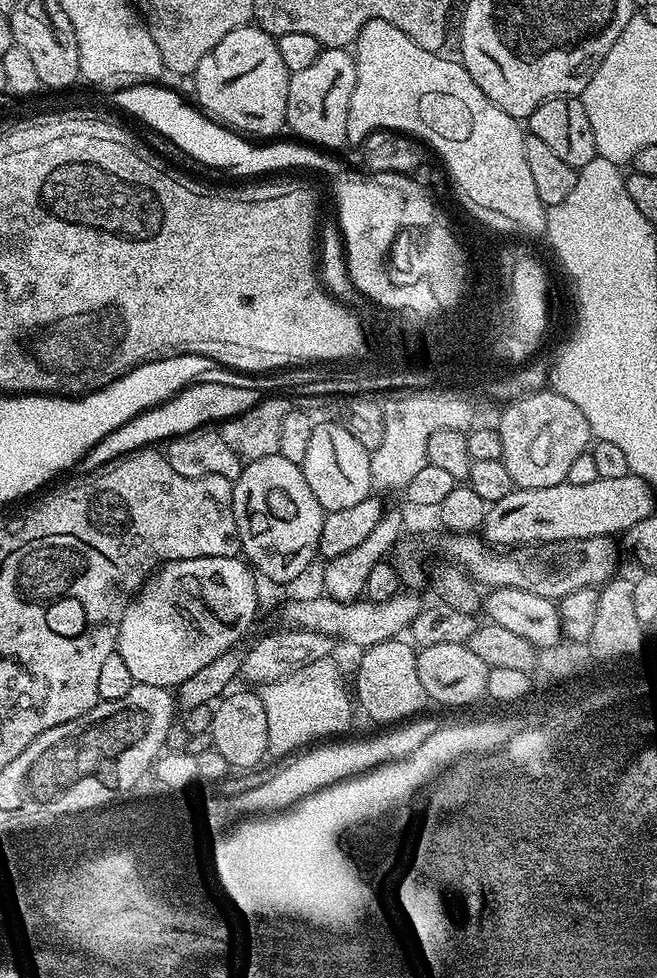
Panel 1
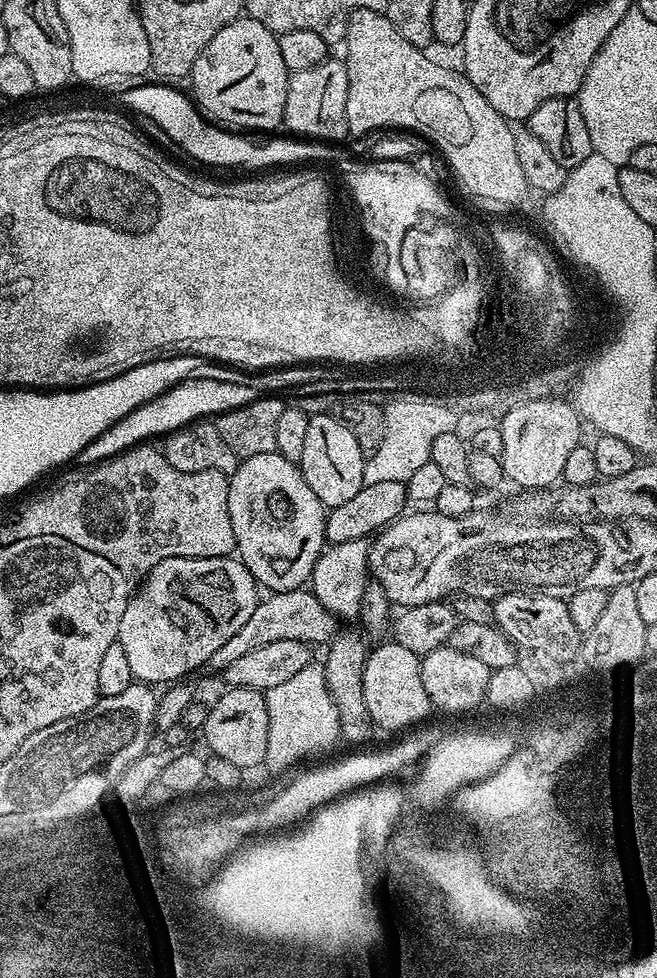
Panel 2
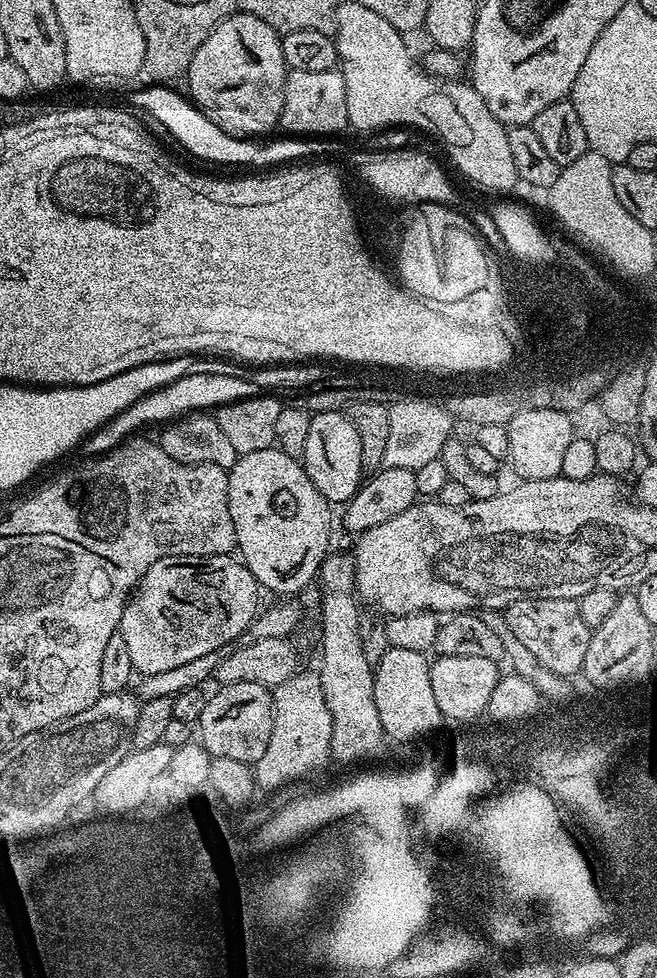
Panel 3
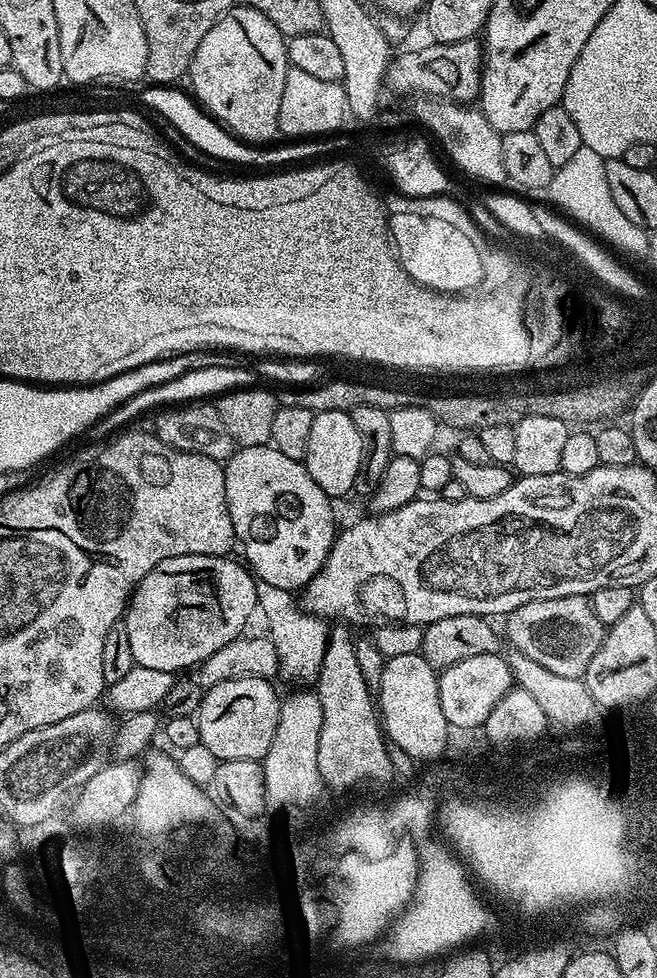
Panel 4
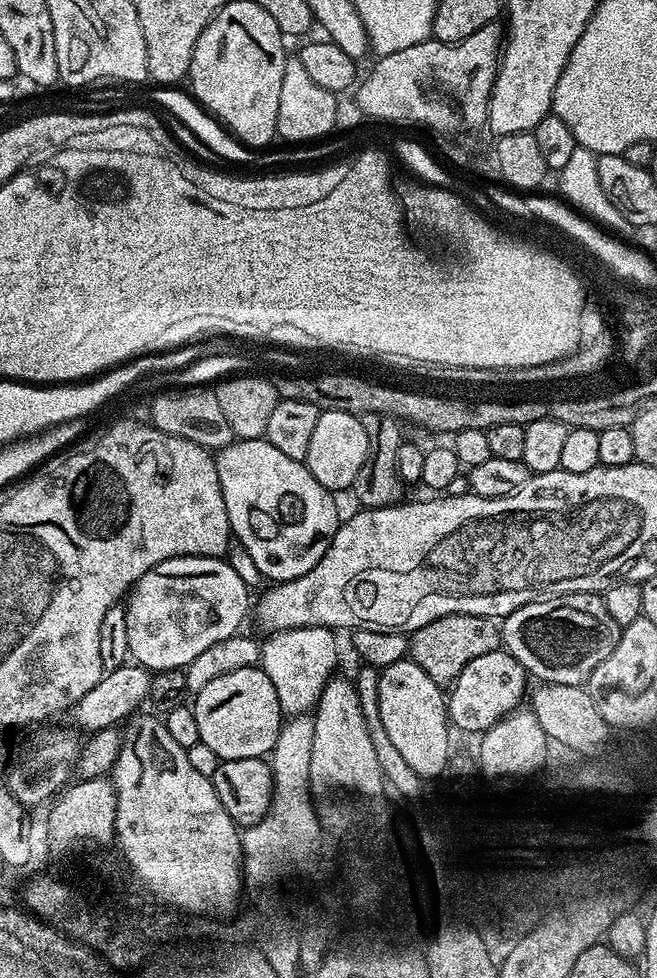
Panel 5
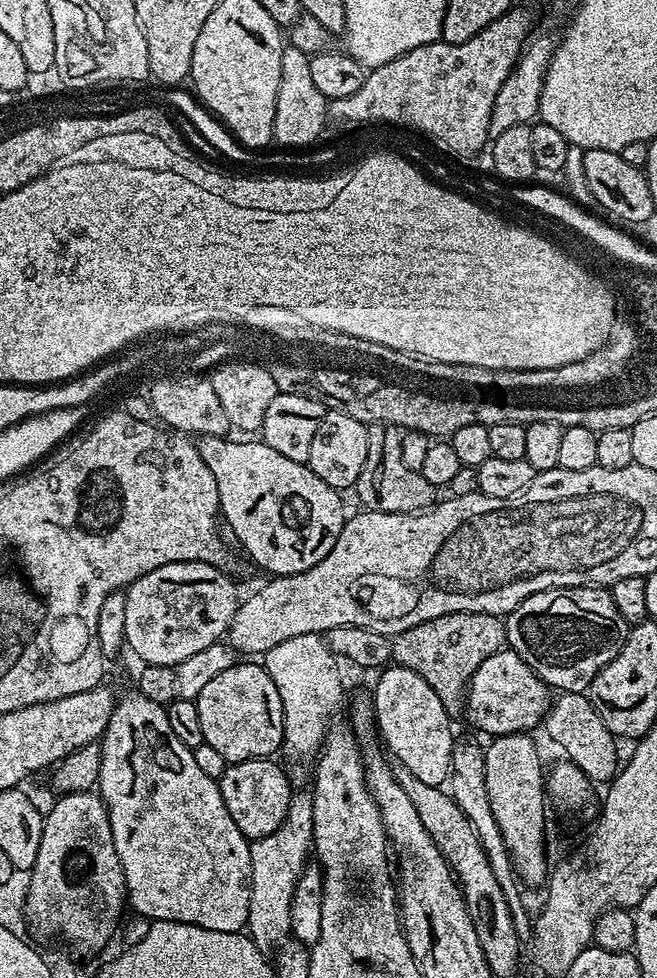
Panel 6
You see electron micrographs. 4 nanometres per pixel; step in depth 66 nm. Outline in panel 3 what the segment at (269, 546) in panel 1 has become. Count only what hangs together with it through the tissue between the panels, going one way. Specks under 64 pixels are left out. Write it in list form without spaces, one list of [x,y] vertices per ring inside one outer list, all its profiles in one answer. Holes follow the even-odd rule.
[[[275,446],[239,457],[227,473],[228,509],[234,522],[239,559],[248,567],[250,574],[254,574],[261,589],[293,594],[303,592],[308,584],[317,579],[320,563],[330,552],[328,535],[332,532],[332,520],[328,517],[328,501],[310,482],[303,463]]]

